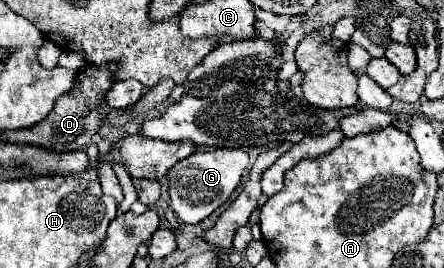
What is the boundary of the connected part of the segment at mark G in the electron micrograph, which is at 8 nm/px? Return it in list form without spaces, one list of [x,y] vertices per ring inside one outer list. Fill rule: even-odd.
[[[216,148],[198,150],[188,158],[174,164],[168,172],[170,180],[170,208],[184,224],[198,224],[210,216],[220,204],[224,204],[234,188],[240,184],[244,170],[248,168],[248,154],[240,148]]]

